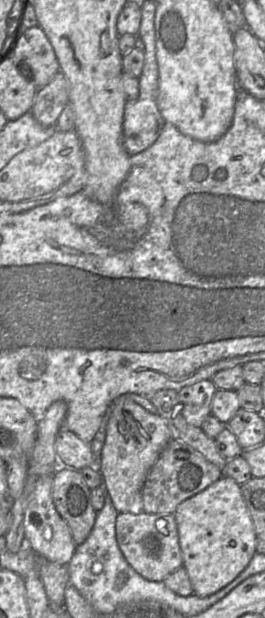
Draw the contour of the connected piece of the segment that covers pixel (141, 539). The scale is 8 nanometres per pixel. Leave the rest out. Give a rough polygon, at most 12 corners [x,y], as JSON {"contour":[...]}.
{"contour":[[119,513],[129,565],[163,581],[183,565],[174,514]]}

